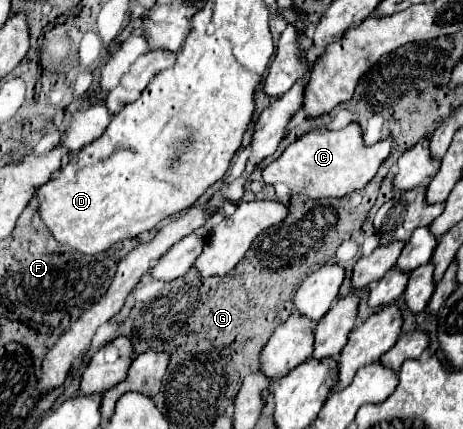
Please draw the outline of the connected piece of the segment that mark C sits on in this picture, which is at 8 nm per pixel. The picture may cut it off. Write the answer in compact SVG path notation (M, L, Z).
M351 123L341 131L313 131L291 143L283 155L263 169L263 181L285 183L291 191L303 193L311 199L323 197L345 197L361 187L365 187L377 173L379 165L389 157L393 141L385 139L373 147L363 145L363 135L359 125Z

